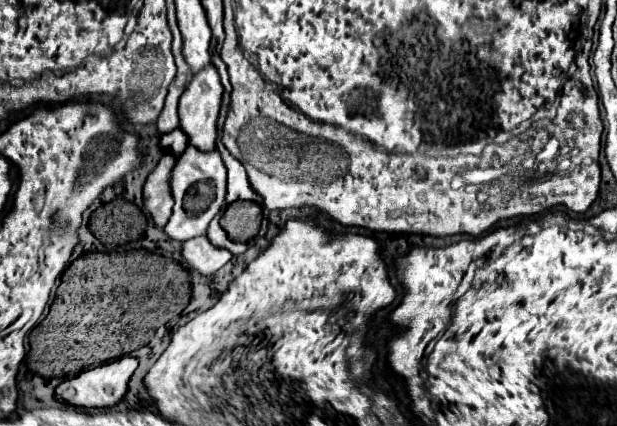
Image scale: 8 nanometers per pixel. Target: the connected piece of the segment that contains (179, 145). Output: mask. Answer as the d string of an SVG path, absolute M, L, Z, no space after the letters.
M178 127L178 129L174 129L174 131L170 131L170 133L164 133L162 135L162 139L160 139L160 145L166 149L170 149L170 153L174 153L174 155L182 155L182 151L186 149L186 145L188 145L188 141L186 141L186 133Z

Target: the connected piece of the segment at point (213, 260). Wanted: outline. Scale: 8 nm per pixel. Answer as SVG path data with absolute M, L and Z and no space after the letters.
M206 235L188 239L182 245L182 255L188 261L190 269L198 271L200 275L214 275L232 259L232 253L228 249L212 245Z

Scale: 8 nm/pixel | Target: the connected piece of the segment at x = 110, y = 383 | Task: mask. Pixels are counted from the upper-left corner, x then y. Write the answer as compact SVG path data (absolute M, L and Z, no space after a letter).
M134 357L94 367L56 387L56 399L76 407L112 407L128 391L128 381L138 367Z

